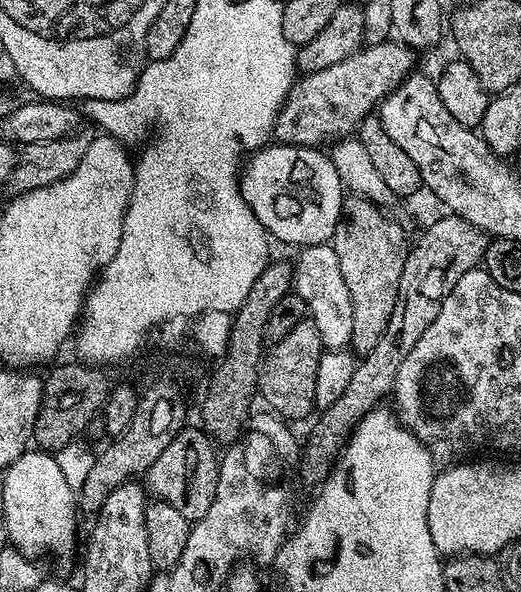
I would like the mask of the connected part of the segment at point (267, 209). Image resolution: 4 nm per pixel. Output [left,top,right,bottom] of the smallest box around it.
[239,145,345,249]

